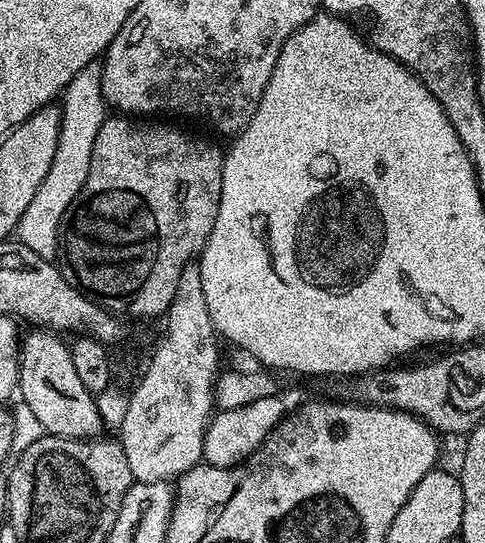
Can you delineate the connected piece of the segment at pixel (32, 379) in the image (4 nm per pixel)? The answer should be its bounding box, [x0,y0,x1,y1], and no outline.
[18,330,100,440]

